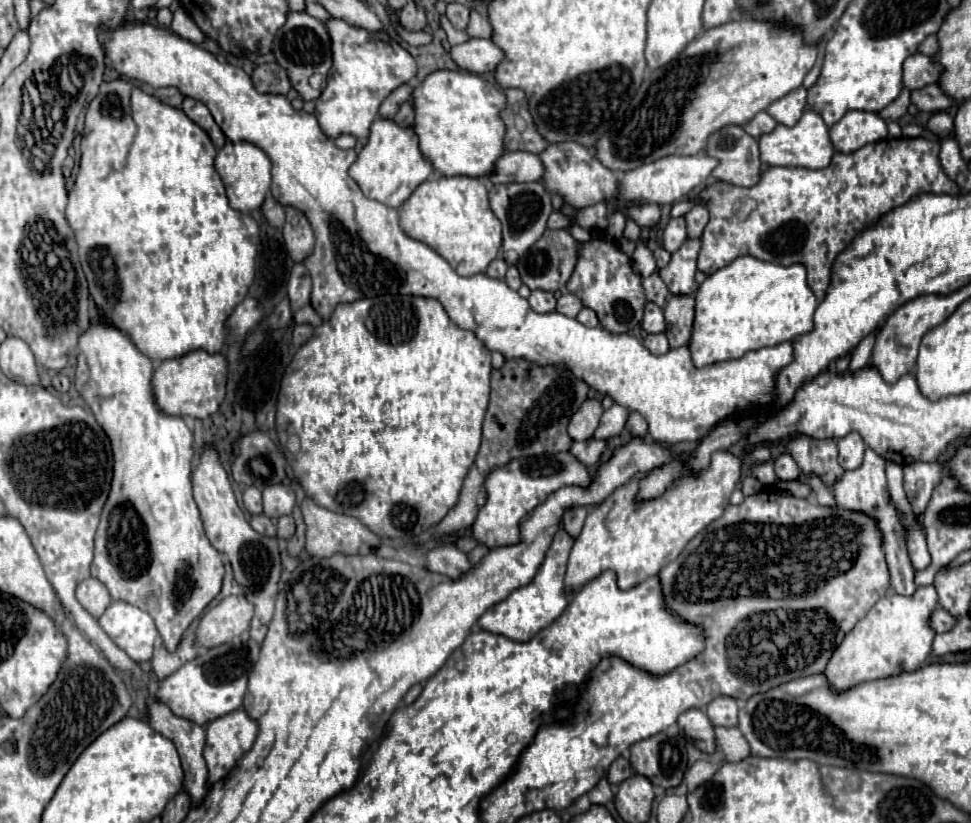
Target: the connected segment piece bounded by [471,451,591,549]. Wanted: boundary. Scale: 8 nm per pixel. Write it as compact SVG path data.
M555 453L555 455L541 455L531 459L519 459L511 461L505 467L493 469L485 481L487 489L487 503L479 511L471 531L473 537L487 545L489 549L495 547L507 547L517 545L521 541L519 533L519 521L533 511L537 505L541 505L551 493L555 493L561 487L577 485L577 487L589 487L591 485L591 473L589 469L573 455L573 453Z

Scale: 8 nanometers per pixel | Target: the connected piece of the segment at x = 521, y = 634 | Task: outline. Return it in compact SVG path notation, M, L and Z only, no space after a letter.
M561 527L555 533L553 543L545 555L545 561L541 563L533 581L525 587L515 589L507 599L487 609L479 619L479 627L491 633L503 633L513 641L529 641L539 629L551 625L551 621L555 621L555 617L559 617L559 613L563 613L563 609L569 603L569 593L565 589L565 571L567 571L567 559L573 549L573 543L575 539Z

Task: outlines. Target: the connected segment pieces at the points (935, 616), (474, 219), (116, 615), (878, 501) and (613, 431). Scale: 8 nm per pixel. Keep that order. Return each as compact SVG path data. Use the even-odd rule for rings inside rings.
M933 609L933 613L929 615L929 625L935 633L945 633L955 625L955 617L951 617L947 611L943 609Z
M441 177L439 181L427 179L399 207L399 217L401 217L403 231L409 237L415 237L417 241L431 245L431 249L435 249L443 259L447 259L447 263L463 277L485 273L487 265L497 257L503 243L501 225L499 225L499 219L491 213L491 207L487 201L487 185L483 179L475 179L475 177Z
M113 601L99 617L99 625L133 661L151 659L157 627L147 611L125 601Z
M873 449L865 451L865 459L861 463L861 467L857 467L855 471L845 471L845 475L835 483L833 487L837 505L849 511L859 511L865 513L869 517L873 517L877 521L877 527L881 531L883 537L883 551L885 551L885 559L887 559L887 567L891 573L891 587L895 593L899 595L913 595L915 593L915 583L913 583L913 565L911 559L907 555L907 547L905 547L905 529L899 521L897 509L891 503L891 497L887 493L887 479L885 479L885 459L879 457Z
M613 403L613 407L603 413L603 421L599 423L599 429L595 431L595 439L611 439L619 435L627 423L627 417L629 417L629 409Z

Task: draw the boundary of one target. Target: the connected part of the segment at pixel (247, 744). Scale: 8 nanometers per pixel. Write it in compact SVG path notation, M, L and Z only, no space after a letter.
M243 709L227 713L207 727L205 761L209 769L207 787L231 773L237 761L253 747L257 737L257 723L247 717Z

